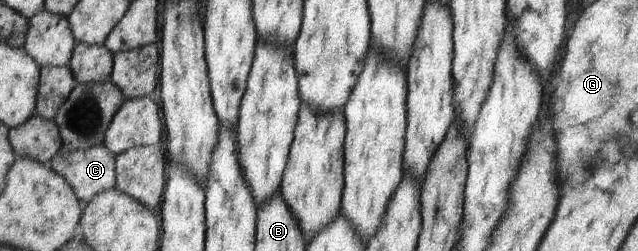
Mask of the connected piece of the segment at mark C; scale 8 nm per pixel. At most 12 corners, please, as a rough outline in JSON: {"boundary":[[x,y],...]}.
{"boundary":[[104,144],[62,150],[49,166],[84,206],[117,188],[116,156]]}

